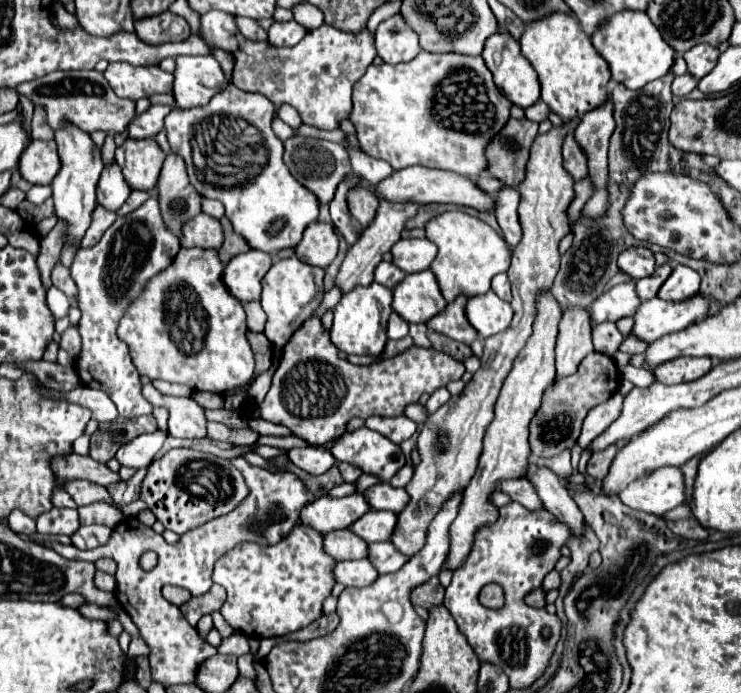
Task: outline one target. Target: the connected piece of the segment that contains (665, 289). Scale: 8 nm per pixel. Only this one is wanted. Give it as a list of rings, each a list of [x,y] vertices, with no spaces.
[[[680,264],[672,270],[668,280],[660,286],[658,298],[668,300],[668,302],[684,302],[684,300],[696,296],[698,288],[700,288],[698,272]]]

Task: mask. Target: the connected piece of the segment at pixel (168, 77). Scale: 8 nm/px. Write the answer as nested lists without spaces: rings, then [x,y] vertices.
[[[110,62],[104,78],[110,88],[128,100],[148,98],[152,94],[172,92],[172,74],[164,72],[160,66],[132,66],[126,62]]]

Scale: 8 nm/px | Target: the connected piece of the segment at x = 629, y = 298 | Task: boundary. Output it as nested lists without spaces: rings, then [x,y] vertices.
[[[634,280],[616,284],[608,292],[600,294],[600,298],[596,298],[596,302],[590,306],[592,324],[604,322],[604,320],[616,322],[618,318],[634,316],[638,306],[640,306],[640,298],[636,294],[636,282]]]

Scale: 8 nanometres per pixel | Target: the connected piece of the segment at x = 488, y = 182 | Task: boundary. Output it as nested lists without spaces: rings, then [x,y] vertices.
[[[484,172],[484,174],[480,174],[478,178],[476,178],[476,186],[480,188],[480,190],[484,190],[484,192],[488,192],[490,196],[496,196],[498,194],[498,190],[504,186],[500,180],[496,180],[494,176],[490,176],[488,172]]]

